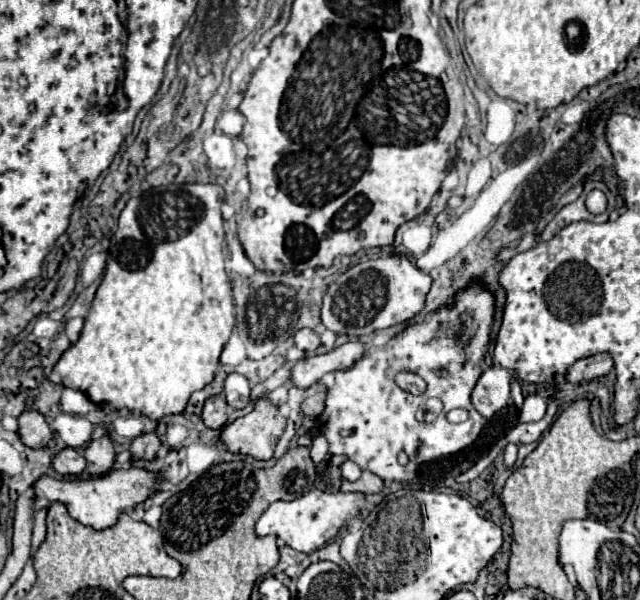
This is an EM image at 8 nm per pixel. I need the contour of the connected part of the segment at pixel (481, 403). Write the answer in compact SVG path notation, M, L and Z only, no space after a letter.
M489 366L481 378L477 380L477 386L473 388L471 400L477 412L485 418L491 418L501 408L507 406L509 400L509 384L513 374L507 368L501 366Z

